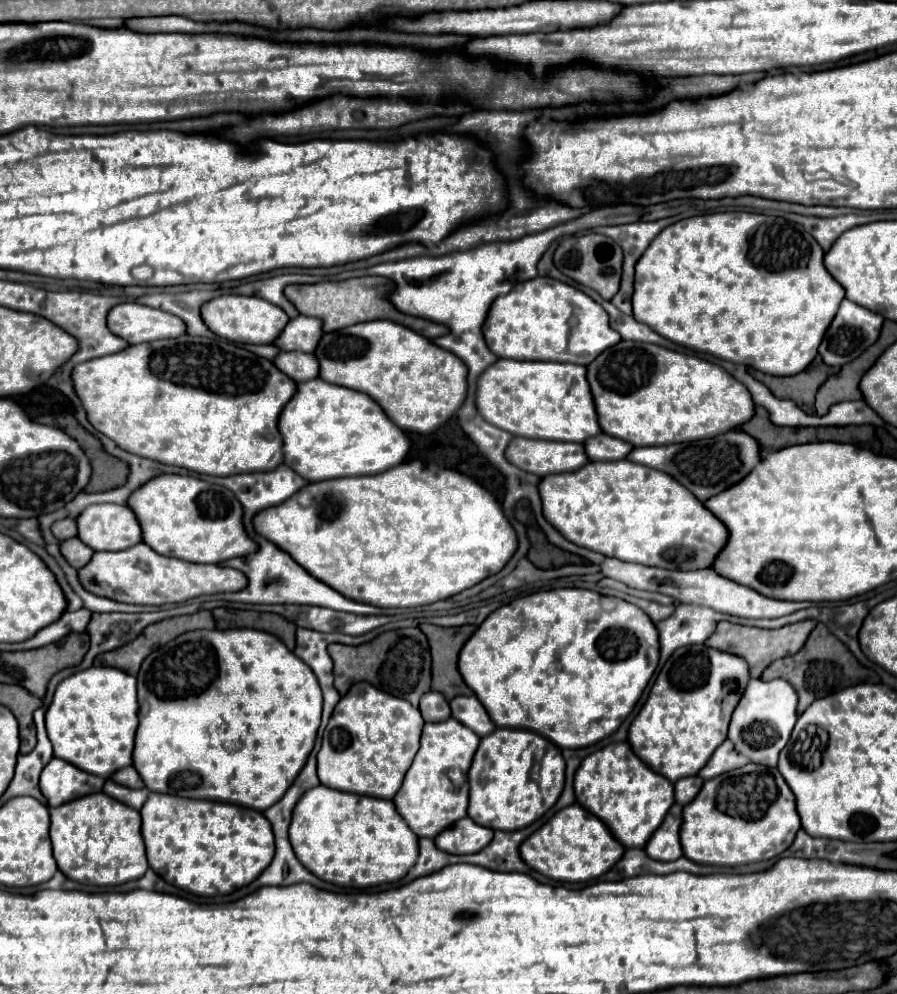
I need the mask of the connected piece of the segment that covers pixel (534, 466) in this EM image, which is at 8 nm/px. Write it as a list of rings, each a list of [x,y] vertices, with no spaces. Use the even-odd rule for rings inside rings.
[[[514,437],[508,443],[504,455],[518,469],[534,473],[538,477],[576,471],[588,463],[582,443],[542,441],[526,437]]]

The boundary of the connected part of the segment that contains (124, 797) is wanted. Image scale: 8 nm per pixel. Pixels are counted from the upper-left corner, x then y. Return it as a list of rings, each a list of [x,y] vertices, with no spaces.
[[[108,779],[106,785],[104,785],[104,793],[114,797],[114,799],[118,799],[120,803],[124,803],[124,805],[128,805],[132,809],[140,809],[144,805],[144,801],[146,801],[150,791],[146,787],[144,789],[128,789],[128,787],[116,785],[114,781]]]

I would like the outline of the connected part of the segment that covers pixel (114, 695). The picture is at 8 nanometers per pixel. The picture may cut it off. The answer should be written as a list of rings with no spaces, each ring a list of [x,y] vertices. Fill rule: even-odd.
[[[90,667],[90,669],[84,669],[84,671],[78,671],[74,675],[70,675],[68,679],[60,681],[58,687],[56,687],[56,693],[54,693],[54,699],[52,699],[52,705],[48,707],[46,711],[46,731],[48,731],[48,737],[52,741],[52,747],[54,747],[54,757],[58,759],[64,759],[72,765],[76,765],[78,769],[82,771],[88,771],[88,773],[94,773],[94,775],[100,775],[104,779],[108,779],[114,771],[122,769],[122,767],[128,767],[132,765],[132,749],[134,749],[134,733],[136,733],[136,727],[138,727],[138,701],[136,701],[136,677],[120,671],[120,669],[114,669],[114,667]]]

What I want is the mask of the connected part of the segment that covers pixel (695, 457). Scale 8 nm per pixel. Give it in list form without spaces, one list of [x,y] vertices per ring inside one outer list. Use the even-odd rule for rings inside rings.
[[[728,431],[714,439],[704,441],[704,445],[662,445],[662,447],[636,447],[626,457],[628,461],[664,471],[672,475],[678,483],[682,483],[688,491],[694,493],[696,499],[706,501],[712,495],[722,493],[724,489],[732,487],[734,483],[742,481],[760,461],[758,457],[758,443],[746,435],[744,431]]]

